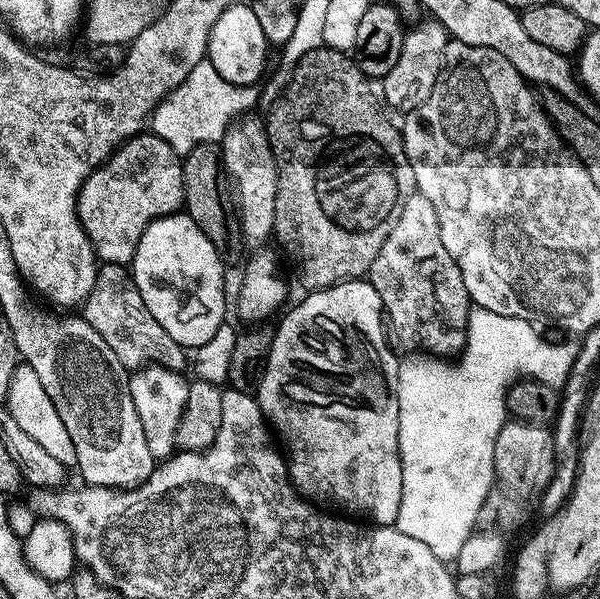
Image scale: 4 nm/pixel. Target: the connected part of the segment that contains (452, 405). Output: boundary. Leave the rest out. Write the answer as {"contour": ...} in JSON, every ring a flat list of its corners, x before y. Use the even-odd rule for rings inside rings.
{"contour":[[474,307,469,313,469,337,465,339,464,349,456,362,432,354,405,354,409,356,402,355,397,365,403,498,399,502,395,527,403,534,411,534,411,538,419,538,423,546,431,546,431,554,440,560,456,561,463,544,475,532,473,523,478,523,483,502,489,489,494,487,491,465,499,430,507,419,509,385,518,378,565,378,576,360,576,343,545,344,544,338,537,336,536,330,529,328,527,321]]}

